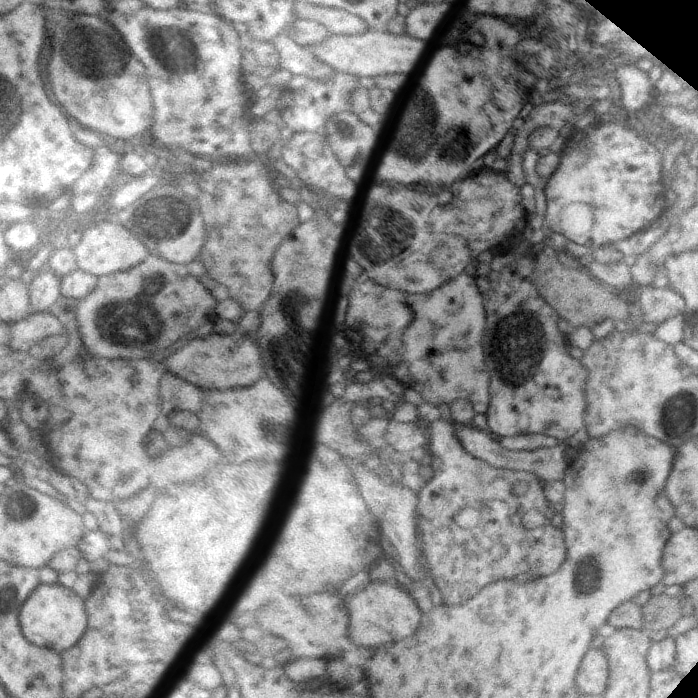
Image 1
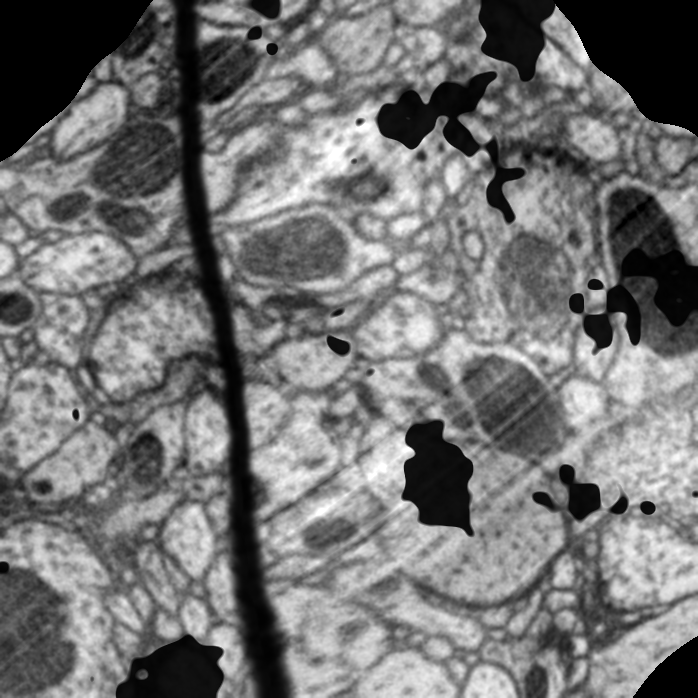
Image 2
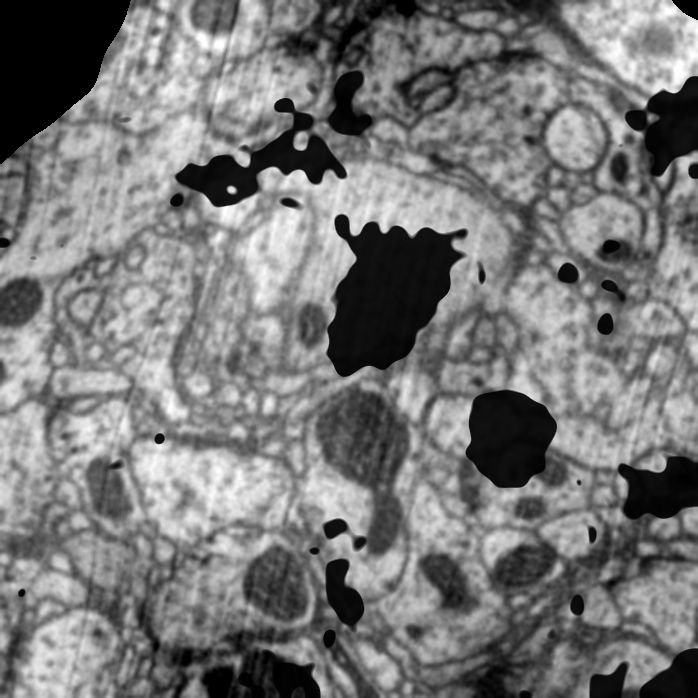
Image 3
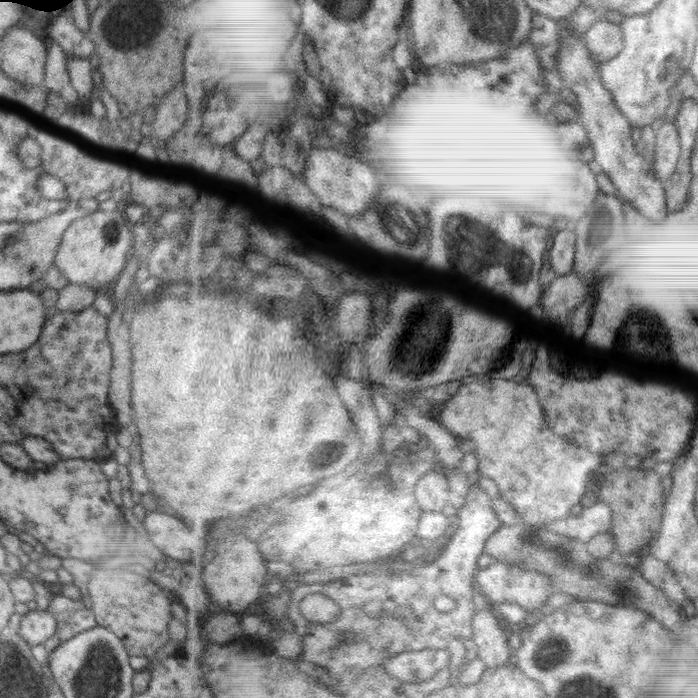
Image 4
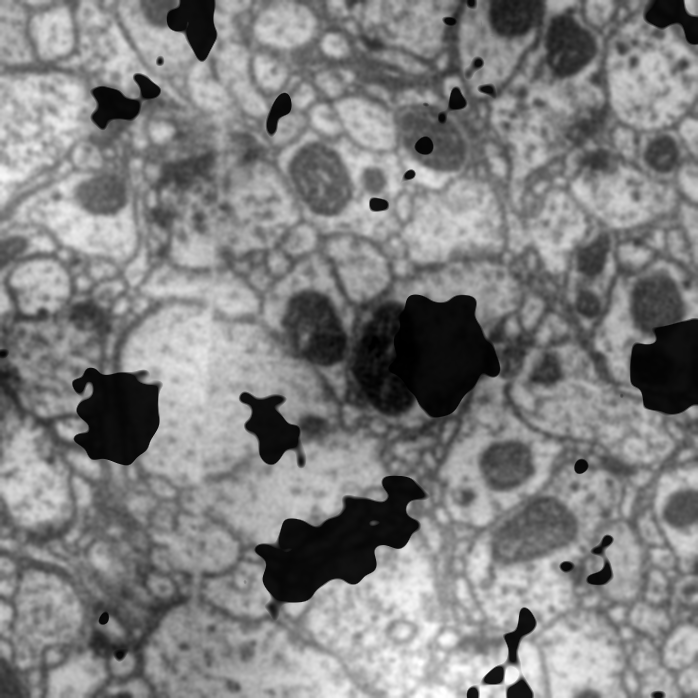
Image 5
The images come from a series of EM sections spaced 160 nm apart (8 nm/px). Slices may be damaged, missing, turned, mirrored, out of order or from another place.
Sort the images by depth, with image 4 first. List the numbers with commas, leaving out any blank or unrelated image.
4, 3, 1, 5, 2

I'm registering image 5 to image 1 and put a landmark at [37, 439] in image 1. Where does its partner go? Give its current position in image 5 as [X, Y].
[174, 175]

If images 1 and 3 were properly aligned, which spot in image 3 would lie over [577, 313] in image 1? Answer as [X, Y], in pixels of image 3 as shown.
[62, 532]

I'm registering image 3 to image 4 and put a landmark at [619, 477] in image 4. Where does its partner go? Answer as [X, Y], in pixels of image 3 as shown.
[155, 565]

